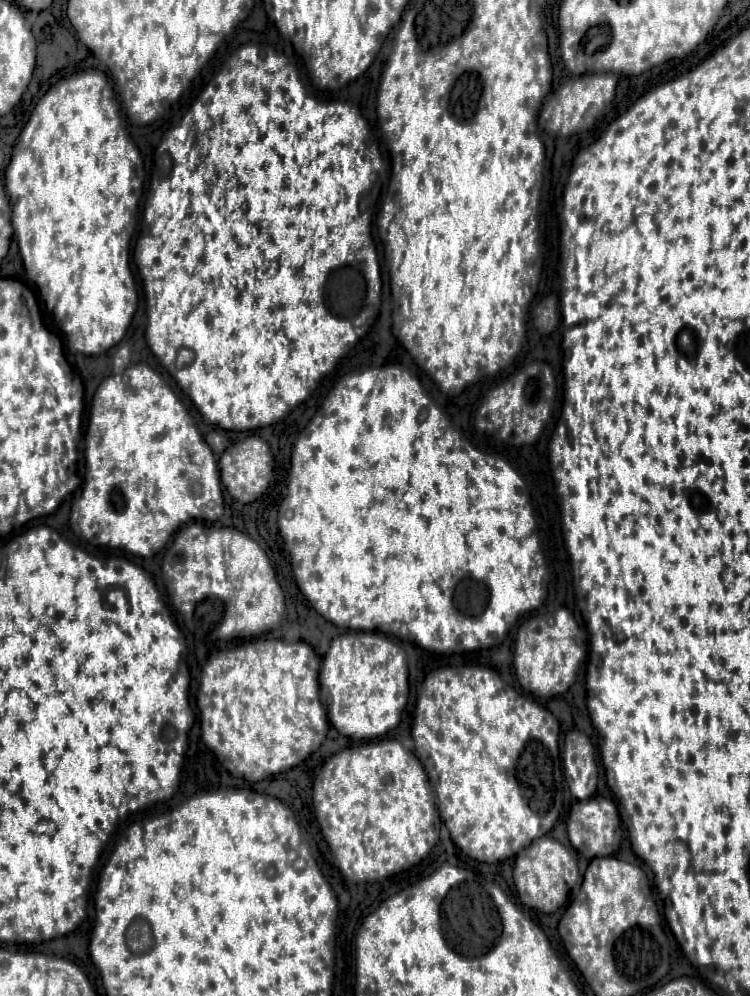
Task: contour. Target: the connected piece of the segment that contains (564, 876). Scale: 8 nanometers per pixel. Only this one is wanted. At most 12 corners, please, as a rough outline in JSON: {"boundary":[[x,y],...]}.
{"boundary":[[544,836],[518,852],[524,906],[556,912],[580,879],[573,852]]}

